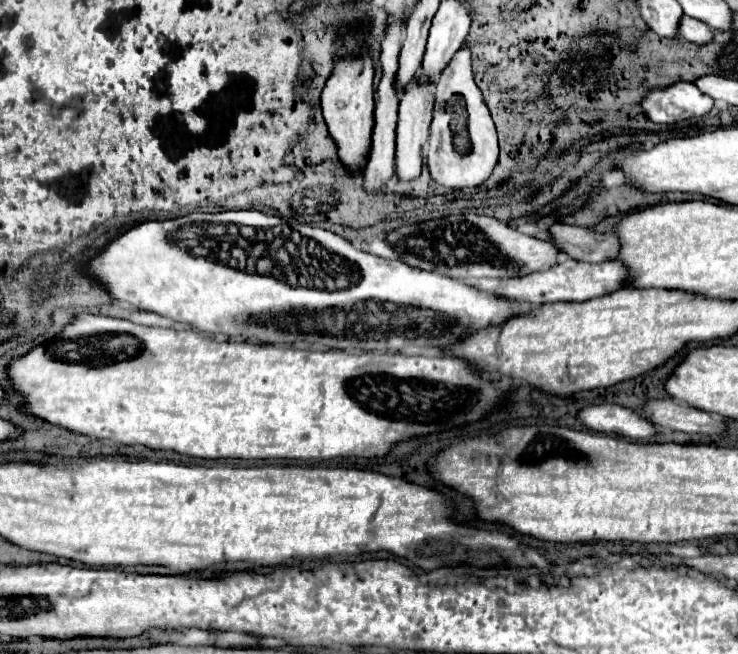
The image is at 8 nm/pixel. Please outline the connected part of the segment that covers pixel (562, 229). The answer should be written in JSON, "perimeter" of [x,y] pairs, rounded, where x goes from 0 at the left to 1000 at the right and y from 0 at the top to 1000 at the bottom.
{"perimeter":[[[752,343],[747,349],[752,373],[768,391],[790,401],[822,401],[836,394],[841,373],[831,358],[814,358],[776,343]]]}

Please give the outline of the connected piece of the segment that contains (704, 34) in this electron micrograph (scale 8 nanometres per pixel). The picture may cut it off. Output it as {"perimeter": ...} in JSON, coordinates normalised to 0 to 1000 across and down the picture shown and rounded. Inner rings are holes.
{"perimeter":[[[928,24],[928,37],[923,37],[923,55],[947,70],[966,64],[966,46],[961,46],[958,37],[953,37],[947,31],[936,31],[931,24]]]}

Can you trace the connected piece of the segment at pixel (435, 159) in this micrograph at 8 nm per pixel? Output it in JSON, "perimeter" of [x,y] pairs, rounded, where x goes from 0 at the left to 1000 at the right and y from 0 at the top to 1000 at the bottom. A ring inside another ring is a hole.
{"perimeter":[[[625,73],[608,95],[598,122],[592,122],[589,168],[584,187],[584,208],[579,223],[579,254],[584,272],[606,287],[644,287],[652,284],[673,254],[676,223],[671,190],[654,156],[652,138],[641,125],[636,76]]]}

